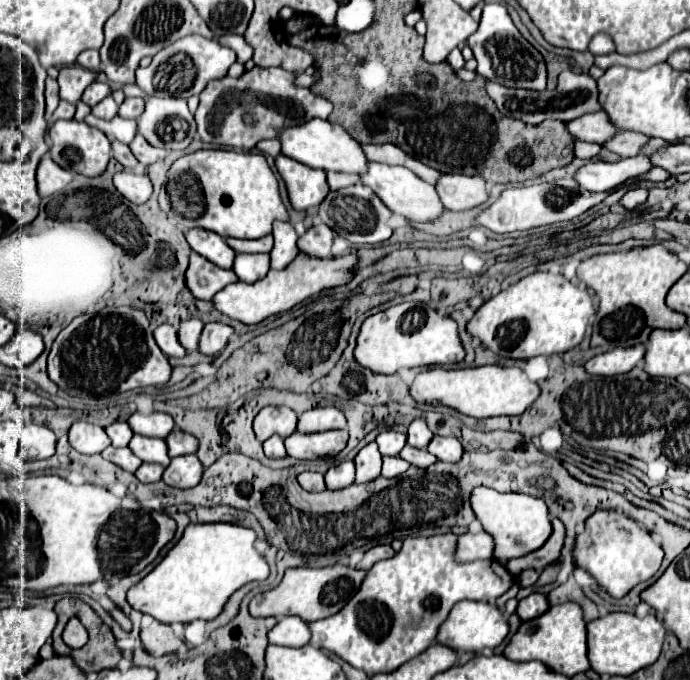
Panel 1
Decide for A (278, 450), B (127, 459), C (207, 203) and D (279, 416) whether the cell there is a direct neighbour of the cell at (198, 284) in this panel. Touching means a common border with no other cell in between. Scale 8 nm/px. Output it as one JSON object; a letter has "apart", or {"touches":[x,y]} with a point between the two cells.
{"A":"apart","B":"apart","C":"apart","D":"apart"}

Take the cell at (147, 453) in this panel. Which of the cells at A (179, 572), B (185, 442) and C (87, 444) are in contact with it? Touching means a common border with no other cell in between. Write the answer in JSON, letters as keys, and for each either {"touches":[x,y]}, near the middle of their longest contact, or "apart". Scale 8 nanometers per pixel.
{"A":"apart","B":{"touches":[167,449]},"C":"apart"}

